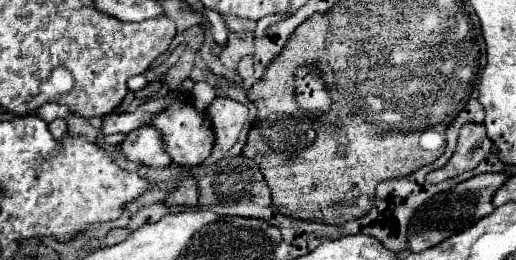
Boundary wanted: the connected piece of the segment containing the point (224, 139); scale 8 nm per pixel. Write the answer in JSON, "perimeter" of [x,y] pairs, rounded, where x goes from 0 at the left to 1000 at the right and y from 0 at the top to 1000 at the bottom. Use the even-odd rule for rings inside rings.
{"perimeter":[[[419,369],[403,408],[403,454],[411,469],[419,538],[407,600],[386,642],[417,631],[457,550],[461,515],[481,454],[481,415],[453,385]]]}

